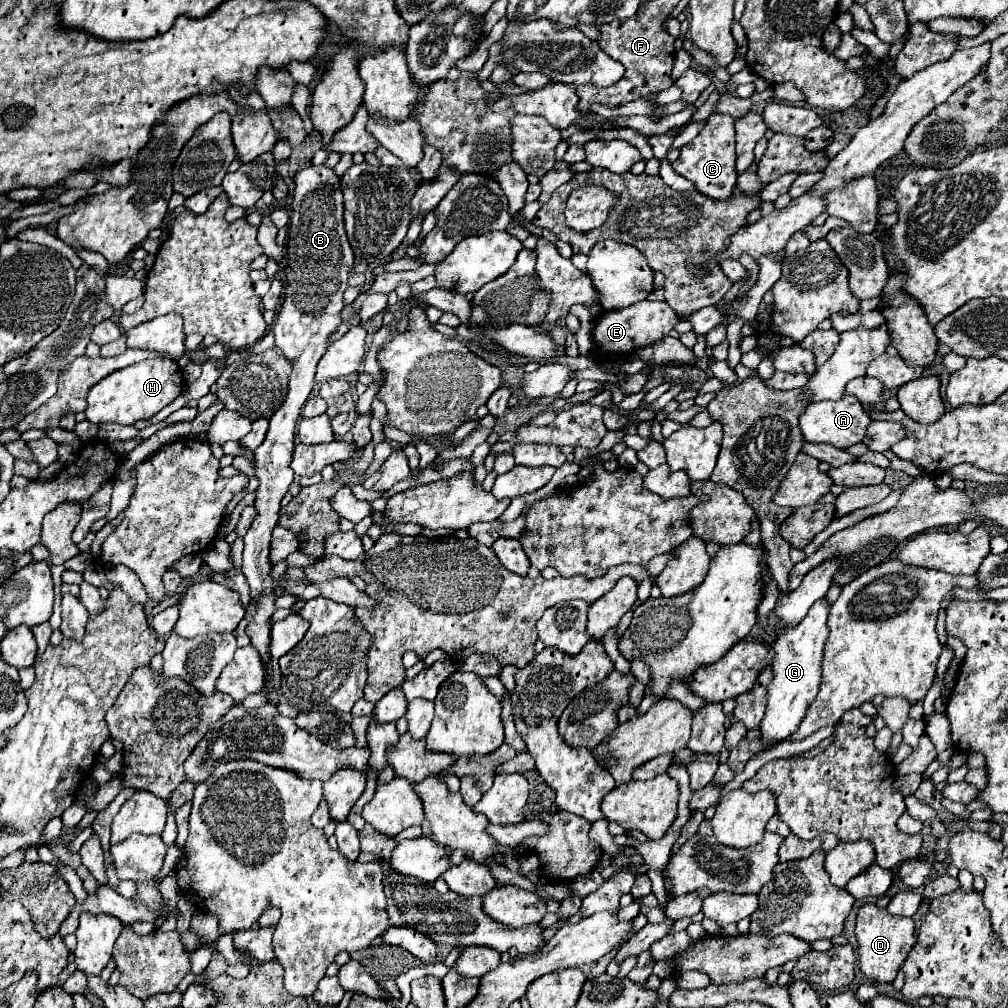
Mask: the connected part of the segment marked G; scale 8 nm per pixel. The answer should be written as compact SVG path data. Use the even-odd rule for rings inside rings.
M822 598L808 610L804 620L796 628L780 634L780 638L772 646L774 660L772 660L770 668L774 672L774 678L768 684L766 714L764 714L764 720L760 722L760 738L766 746L774 746L774 744L786 740L788 736L792 736L798 730L802 718L806 716L806 710L810 708L812 700L818 694L820 676L822 676L822 668L820 668L822 648L828 638L828 626L826 626L828 610L830 610L830 606Z

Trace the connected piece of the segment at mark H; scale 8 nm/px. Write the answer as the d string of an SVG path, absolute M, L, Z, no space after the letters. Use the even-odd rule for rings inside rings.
M148 360L136 366L128 366L118 370L116 374L100 380L88 392L88 408L86 420L92 424L114 422L122 426L132 426L138 420L148 420L174 402L184 388L184 378L180 366L174 360Z

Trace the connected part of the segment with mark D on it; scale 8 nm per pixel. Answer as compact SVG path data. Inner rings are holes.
M864 904L858 910L856 918L856 938L858 938L858 954L860 954L860 970L876 982L892 982L902 968L908 952L916 944L916 928L912 918L900 918L888 914L886 908L878 908L876 904Z

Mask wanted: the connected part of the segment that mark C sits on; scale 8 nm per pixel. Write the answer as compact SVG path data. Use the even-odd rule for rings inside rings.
M712 114L706 120L706 126L702 128L702 132L680 150L680 158L672 164L672 168L680 176L690 180L702 194L716 198L716 200L728 198L728 196L732 196L736 178L738 178L734 144L736 144L734 118L730 114Z

